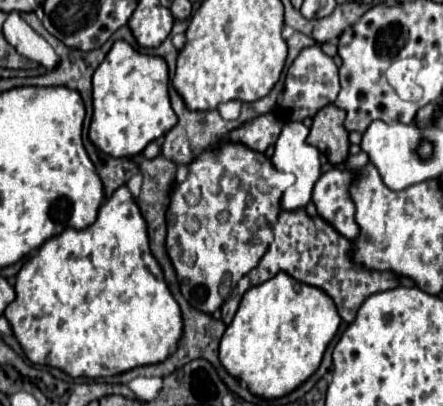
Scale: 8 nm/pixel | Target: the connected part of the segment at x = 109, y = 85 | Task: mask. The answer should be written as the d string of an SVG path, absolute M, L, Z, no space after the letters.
M117 40L93 74L93 118L89 140L113 158L129 158L167 134L177 122L169 102L169 70L163 58L139 54L125 40Z

